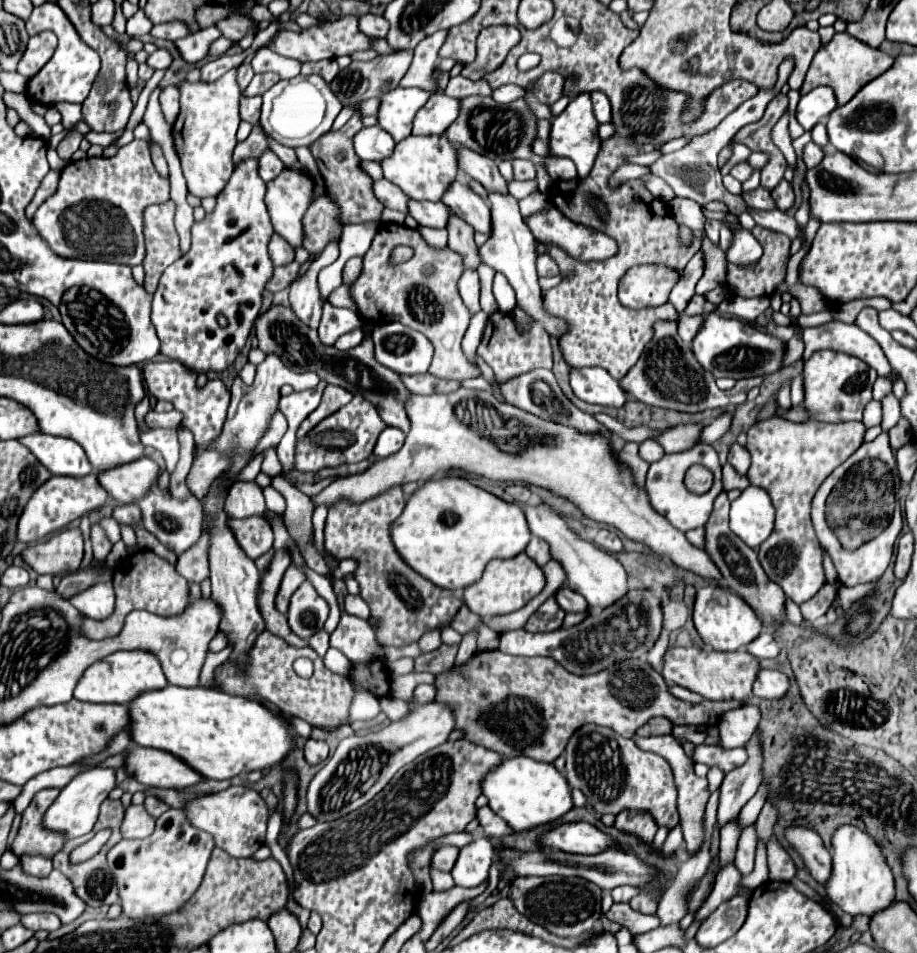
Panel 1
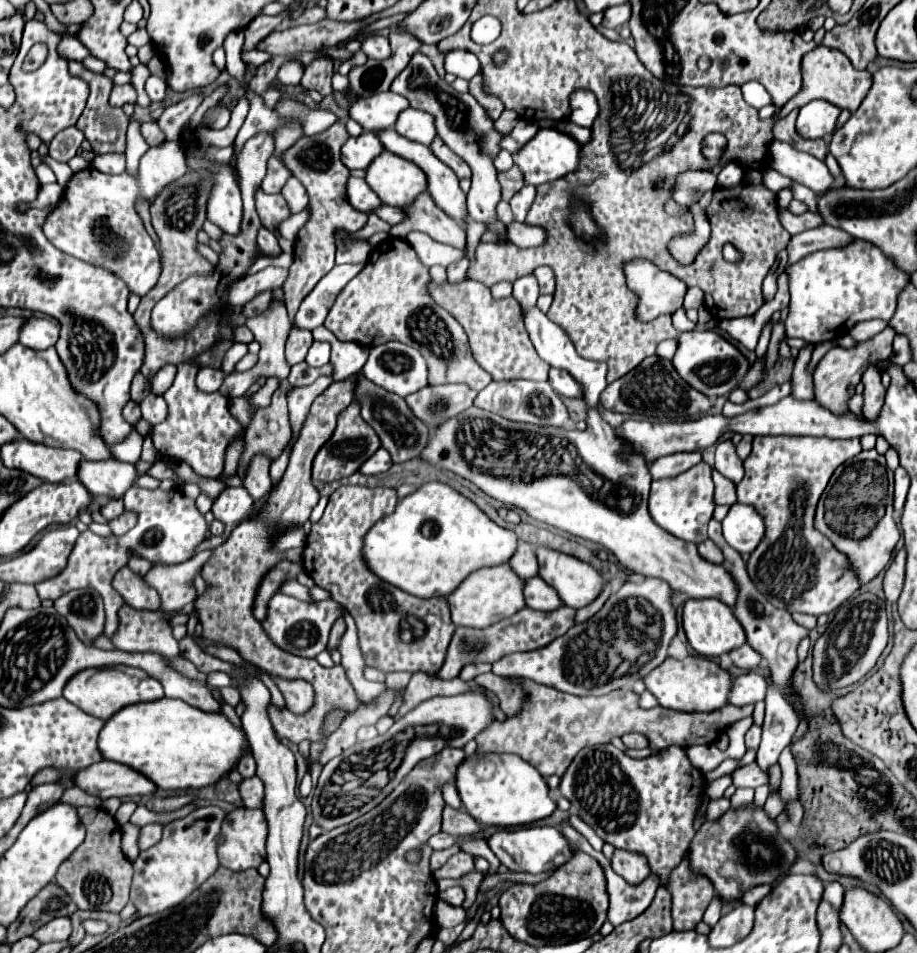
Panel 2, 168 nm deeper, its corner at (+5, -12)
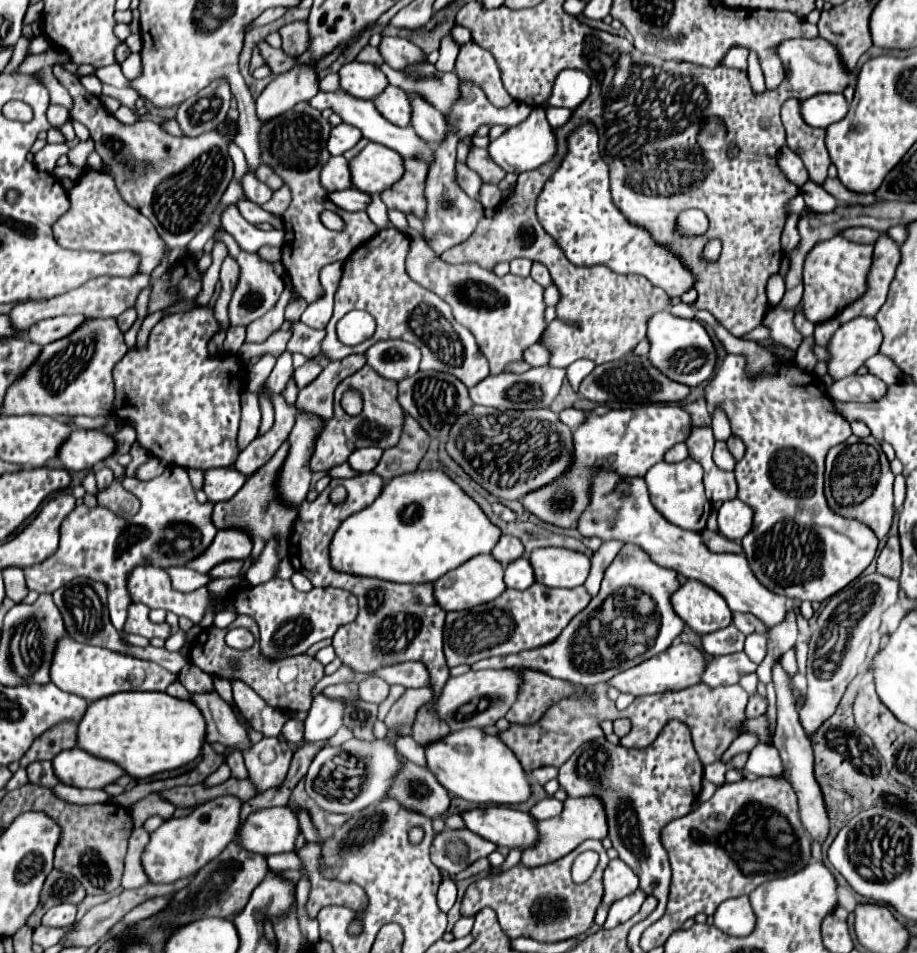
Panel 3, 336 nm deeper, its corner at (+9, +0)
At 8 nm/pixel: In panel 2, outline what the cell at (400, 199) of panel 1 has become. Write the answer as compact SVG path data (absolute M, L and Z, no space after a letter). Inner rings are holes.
M351 176L347 182L347 194L349 194L349 202L353 202L353 206L357 210L363 210L367 214L371 214L383 206L381 198L371 190L371 186L363 178Z

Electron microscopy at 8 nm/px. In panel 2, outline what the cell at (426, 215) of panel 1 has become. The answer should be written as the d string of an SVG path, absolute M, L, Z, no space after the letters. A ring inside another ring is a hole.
M381 206L381 210L375 210L375 214L379 218L383 218L385 222L389 222L391 226L407 220L407 210L401 210L401 208L395 208L395 206Z

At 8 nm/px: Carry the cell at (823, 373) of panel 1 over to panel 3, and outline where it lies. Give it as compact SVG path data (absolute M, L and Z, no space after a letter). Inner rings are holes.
M857 316L841 324L827 346L831 352L829 376L833 380L841 380L855 374L869 356L879 352L881 338L881 328L875 318Z

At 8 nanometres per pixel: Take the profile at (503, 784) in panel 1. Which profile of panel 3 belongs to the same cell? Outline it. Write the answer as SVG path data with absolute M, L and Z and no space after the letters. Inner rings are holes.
M465 728L449 732L445 738L429 742L425 746L427 768L433 772L437 782L453 796L469 800L473 804L519 804L531 794L527 776L517 762L515 754L509 750L499 736L485 734L481 728Z

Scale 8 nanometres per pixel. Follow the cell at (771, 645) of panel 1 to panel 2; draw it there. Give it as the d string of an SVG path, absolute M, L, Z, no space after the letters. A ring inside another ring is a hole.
M743 644L741 648L729 652L729 656L731 656L731 660L733 660L735 666L739 666L739 668L747 668L747 670L757 668L757 666L761 664L761 660L763 660L761 654L757 654L749 644Z

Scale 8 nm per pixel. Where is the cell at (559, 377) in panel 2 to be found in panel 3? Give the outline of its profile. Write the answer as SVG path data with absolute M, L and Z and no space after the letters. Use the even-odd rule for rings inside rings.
M533 344L523 352L523 360L529 362L531 366L539 368L539 366L547 366L549 362L549 352L541 346L541 344Z

